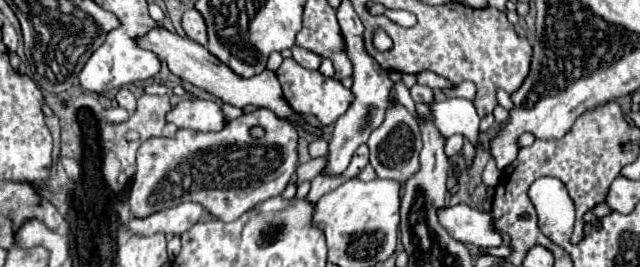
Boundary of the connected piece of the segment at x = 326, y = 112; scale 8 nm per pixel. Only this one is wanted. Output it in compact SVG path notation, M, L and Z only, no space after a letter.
M284 59L284 63L280 65L280 69L276 71L276 77L282 85L284 97L286 101L302 115L312 113L314 117L318 117L318 121L322 125L332 125L342 113L346 113L348 105L352 103L354 95L350 89L346 89L338 79L328 79L324 75L320 75L318 71L310 71L300 67L294 59Z

